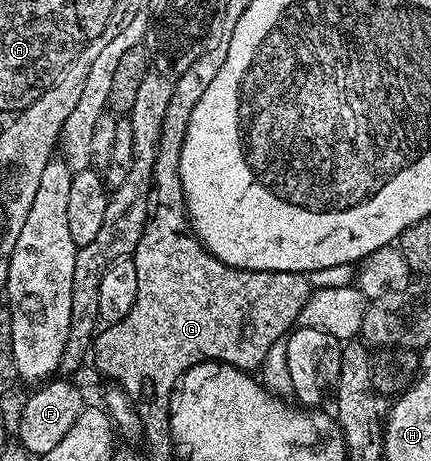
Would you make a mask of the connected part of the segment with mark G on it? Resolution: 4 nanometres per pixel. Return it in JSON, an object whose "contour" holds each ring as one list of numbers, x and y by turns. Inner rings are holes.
{"contour":[[212,42,205,54,181,74,177,90,169,98,165,122,161,122,161,142,157,142,157,162,153,162,147,221,141,242,137,242,133,253,137,266,137,302,133,302,133,310,121,322,106,325,93,340,93,360,95,356,100,374,108,376,132,398,138,398,143,388,159,388,159,396,172,396,173,386,178,385,179,379,203,360,226,362,244,370,262,369,269,346,280,343,296,327,301,306,305,306,313,291,302,272,254,272,229,266,211,255,191,231,179,173,181,146,185,142,185,130,189,130,189,118,193,118,193,106,209,90,209,82,217,78,226,53,226,43]]}

